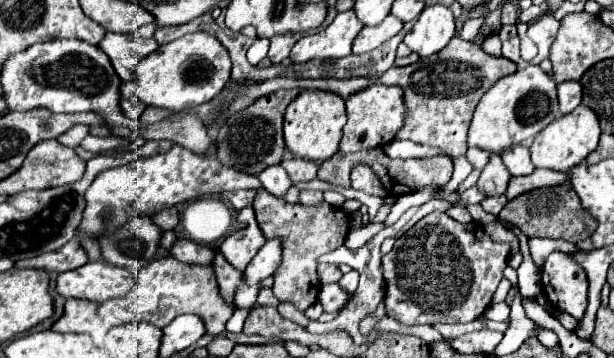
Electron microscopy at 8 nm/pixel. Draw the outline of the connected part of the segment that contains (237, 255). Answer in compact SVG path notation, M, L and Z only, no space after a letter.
M247 206L237 216L237 230L231 232L219 248L227 262L231 262L231 266L235 266L237 270L245 270L265 242L267 240L257 226L253 208Z

